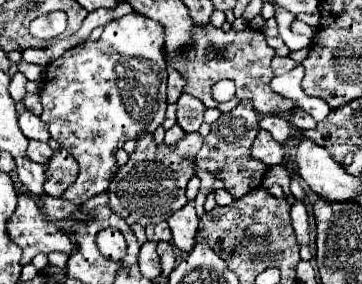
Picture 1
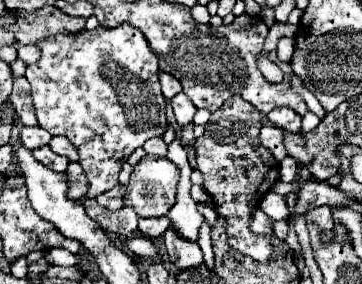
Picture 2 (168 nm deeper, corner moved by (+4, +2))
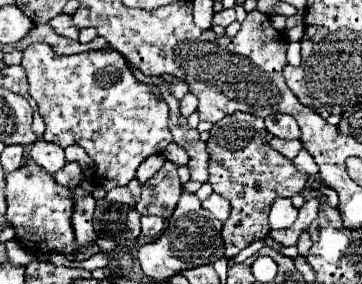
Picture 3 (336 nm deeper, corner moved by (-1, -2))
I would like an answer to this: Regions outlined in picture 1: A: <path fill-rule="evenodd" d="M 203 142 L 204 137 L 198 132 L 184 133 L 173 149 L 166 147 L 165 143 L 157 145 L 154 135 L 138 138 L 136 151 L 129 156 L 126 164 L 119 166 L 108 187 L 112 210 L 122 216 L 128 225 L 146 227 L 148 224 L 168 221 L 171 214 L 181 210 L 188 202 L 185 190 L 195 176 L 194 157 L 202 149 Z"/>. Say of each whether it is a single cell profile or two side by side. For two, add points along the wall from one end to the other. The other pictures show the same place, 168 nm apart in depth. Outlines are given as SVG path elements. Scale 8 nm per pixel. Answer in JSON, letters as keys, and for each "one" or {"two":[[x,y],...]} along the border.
{"A":"one"}

